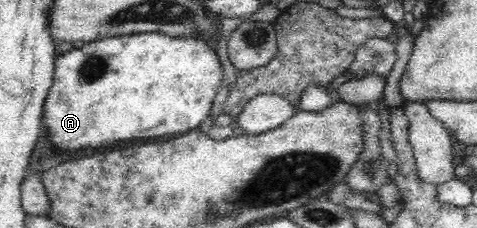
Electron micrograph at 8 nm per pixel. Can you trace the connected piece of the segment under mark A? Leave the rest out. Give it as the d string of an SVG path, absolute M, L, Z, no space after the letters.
M160 32L133 33L125 36L107 37L106 39L86 42L82 47L72 49L58 56L55 61L53 84L47 93L44 105L44 115L42 125L47 131L48 140L64 153L88 149L88 147L104 147L104 145L114 145L118 141L126 139L148 139L148 137L160 137L168 133L186 133L196 130L202 125L202 121L210 115L214 100L222 83L222 63L212 45L198 36L174 37Z

